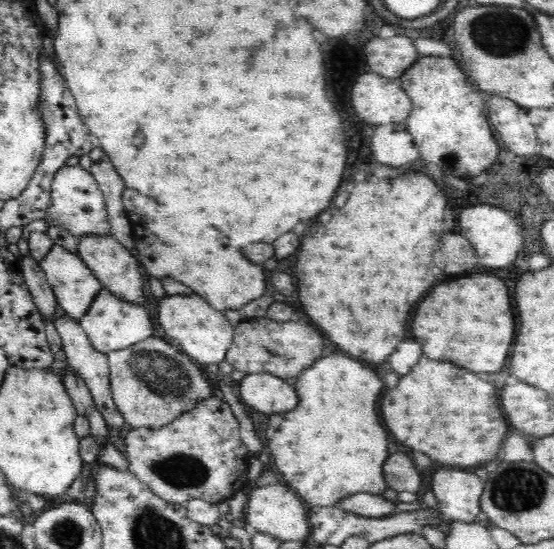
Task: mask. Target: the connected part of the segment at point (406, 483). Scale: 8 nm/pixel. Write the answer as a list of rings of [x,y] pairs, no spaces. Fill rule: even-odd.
[[[392,454],[382,463],[386,485],[400,492],[417,493],[421,490],[420,471],[406,454]]]

